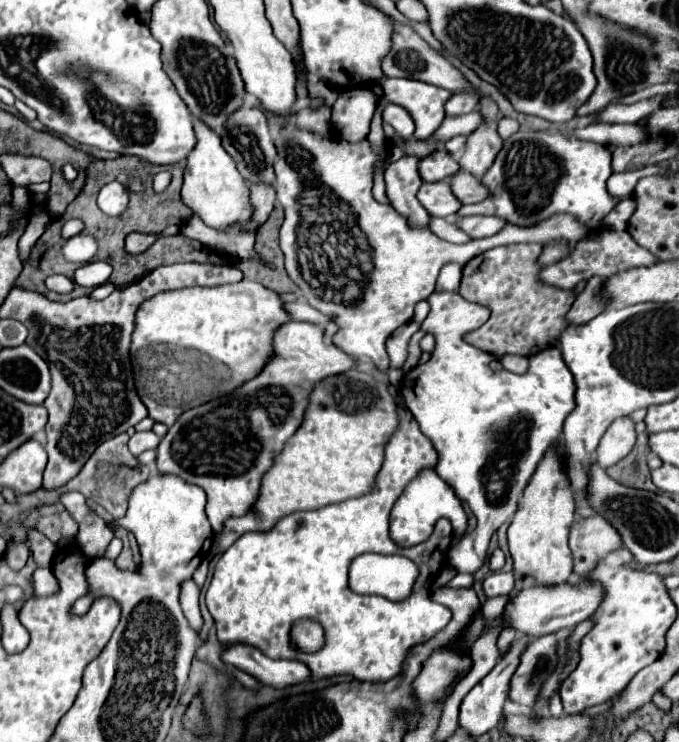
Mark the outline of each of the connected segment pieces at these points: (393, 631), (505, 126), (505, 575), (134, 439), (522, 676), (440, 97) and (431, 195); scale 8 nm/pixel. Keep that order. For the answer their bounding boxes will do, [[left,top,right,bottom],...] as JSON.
[[206,406,456,682],[498,118,520,140],[484,572,514,598],[128,430,160,456],[510,634,558,706],[382,78,452,140],[418,180,462,218]]

